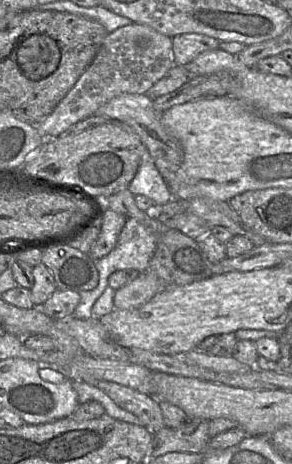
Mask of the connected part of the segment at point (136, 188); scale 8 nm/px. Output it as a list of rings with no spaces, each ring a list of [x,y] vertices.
[[[148,152],[146,160],[140,163],[135,177],[128,185],[128,189],[134,196],[147,196],[157,206],[162,206],[174,198],[155,164],[148,158]]]

